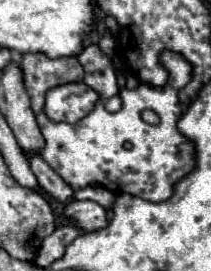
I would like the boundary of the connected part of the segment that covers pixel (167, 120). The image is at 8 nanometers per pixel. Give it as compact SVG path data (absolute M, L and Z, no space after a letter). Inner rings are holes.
M163 51L159 56L161 64L171 66L171 77L167 85L163 87L151 87L141 83L137 89L123 89L119 91L119 97L123 101L121 109L117 113L109 113L103 103L97 103L95 109L89 113L89 117L81 119L79 123L55 123L45 113L37 115L39 129L45 137L45 149L41 151L41 157L51 165L51 169L61 175L63 181L67 181L73 189L83 189L87 185L101 185L105 189L137 189L137 191L161 191L161 195L155 201L167 201L173 195L175 183L179 183L183 177L187 177L195 169L195 143L179 133L177 121L181 117L181 103L177 99L177 93L181 87L185 87L191 79L192 67L185 63L185 59L178 53ZM151 109L159 115L159 125L149 125L141 119L141 111ZM125 143L131 143L131 149L125 149Z

